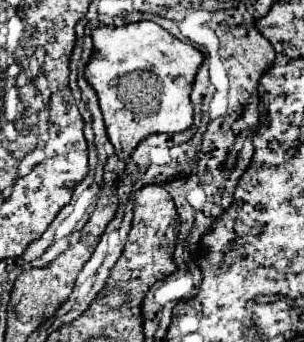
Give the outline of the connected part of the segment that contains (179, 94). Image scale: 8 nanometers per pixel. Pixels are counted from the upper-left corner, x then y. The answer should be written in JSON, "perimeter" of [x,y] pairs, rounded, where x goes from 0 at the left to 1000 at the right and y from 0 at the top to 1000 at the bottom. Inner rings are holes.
{"perimeter":[[[438,64],[418,76],[326,76],[299,94],[306,158],[280,199],[280,228],[326,281],[345,351],[457,351],[457,415],[490,392],[602,386],[635,357],[622,269],[668,158],[563,105],[510,64]],[[497,287],[523,322],[510,333],[457,327],[457,298]]]}

